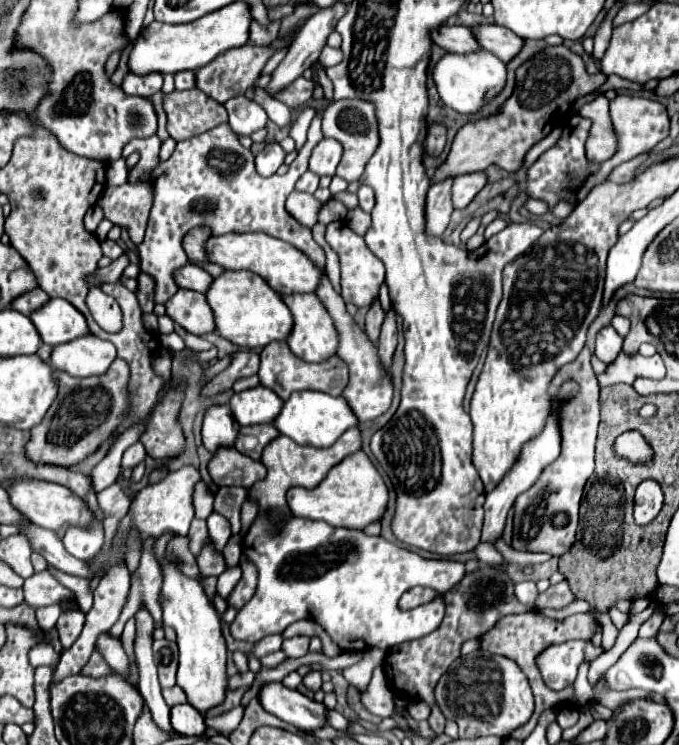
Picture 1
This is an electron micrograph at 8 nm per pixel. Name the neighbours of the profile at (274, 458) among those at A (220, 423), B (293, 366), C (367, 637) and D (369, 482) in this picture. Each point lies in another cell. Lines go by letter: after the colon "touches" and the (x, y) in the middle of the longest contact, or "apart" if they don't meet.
A: apart
B: apart
C: touches (275, 513)
D: touches (314, 486)

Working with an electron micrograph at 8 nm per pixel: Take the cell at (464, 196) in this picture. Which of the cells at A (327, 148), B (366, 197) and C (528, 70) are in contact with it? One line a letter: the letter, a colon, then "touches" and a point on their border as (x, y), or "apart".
A: apart
B: apart
C: touches (468, 172)

